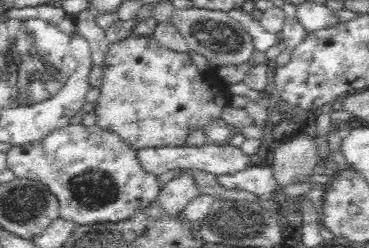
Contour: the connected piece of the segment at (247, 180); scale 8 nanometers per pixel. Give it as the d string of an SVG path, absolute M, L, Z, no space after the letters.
M270 161L260 165L251 165L245 171L220 175L216 179L225 189L241 189L259 197L273 193L276 186Z

